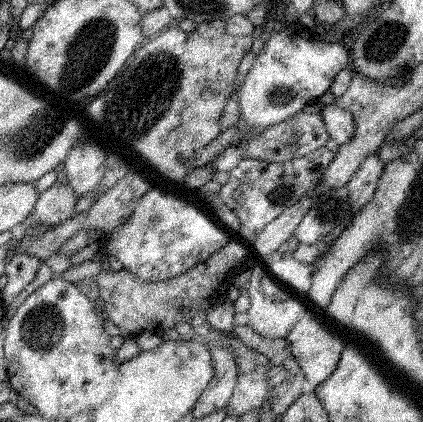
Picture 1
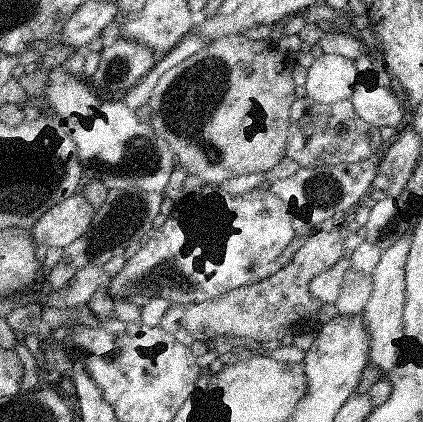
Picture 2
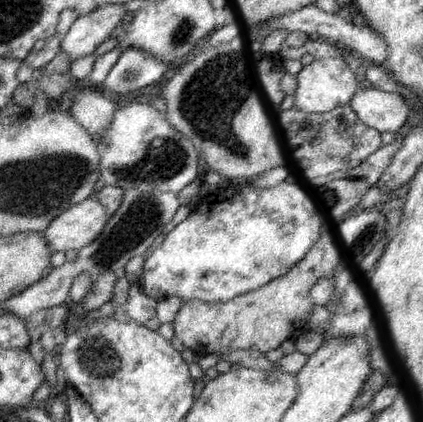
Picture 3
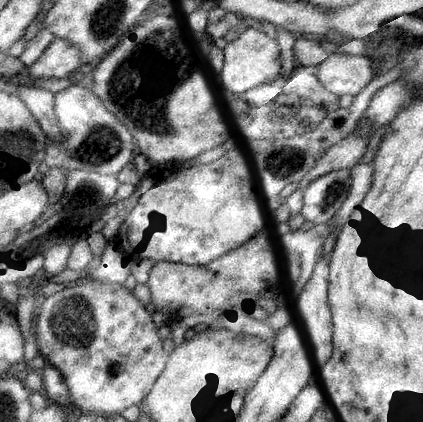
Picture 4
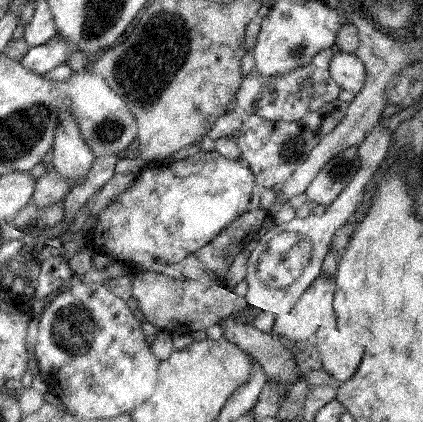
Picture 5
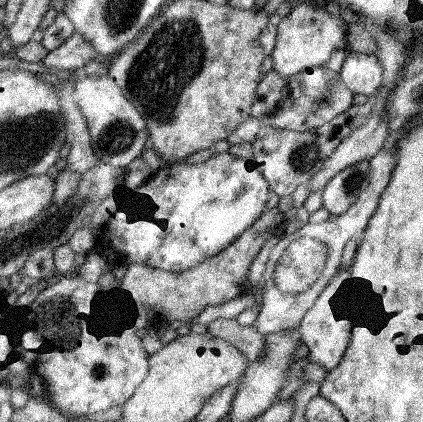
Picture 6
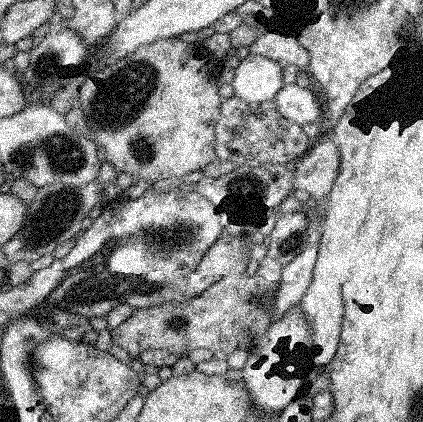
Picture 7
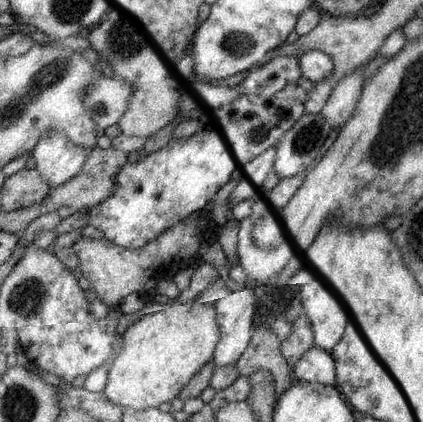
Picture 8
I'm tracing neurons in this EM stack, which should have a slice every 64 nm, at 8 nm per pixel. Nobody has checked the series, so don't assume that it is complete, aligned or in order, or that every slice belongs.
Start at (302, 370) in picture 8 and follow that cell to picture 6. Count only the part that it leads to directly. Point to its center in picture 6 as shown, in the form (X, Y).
(322, 416)

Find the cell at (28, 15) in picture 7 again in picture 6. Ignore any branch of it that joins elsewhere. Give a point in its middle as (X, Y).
(38, 3)

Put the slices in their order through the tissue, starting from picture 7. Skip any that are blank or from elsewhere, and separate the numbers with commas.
7, 2, 3, 4, 6, 5, 1, 8

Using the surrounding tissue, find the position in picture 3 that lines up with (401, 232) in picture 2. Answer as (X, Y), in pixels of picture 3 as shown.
(367, 251)

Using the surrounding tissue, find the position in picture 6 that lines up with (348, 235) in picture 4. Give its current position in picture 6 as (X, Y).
(371, 228)

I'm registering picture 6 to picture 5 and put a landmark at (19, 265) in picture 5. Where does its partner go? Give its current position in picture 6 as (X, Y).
(4, 258)

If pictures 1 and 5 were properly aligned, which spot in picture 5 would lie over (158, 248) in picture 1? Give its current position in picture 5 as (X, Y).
(153, 237)

